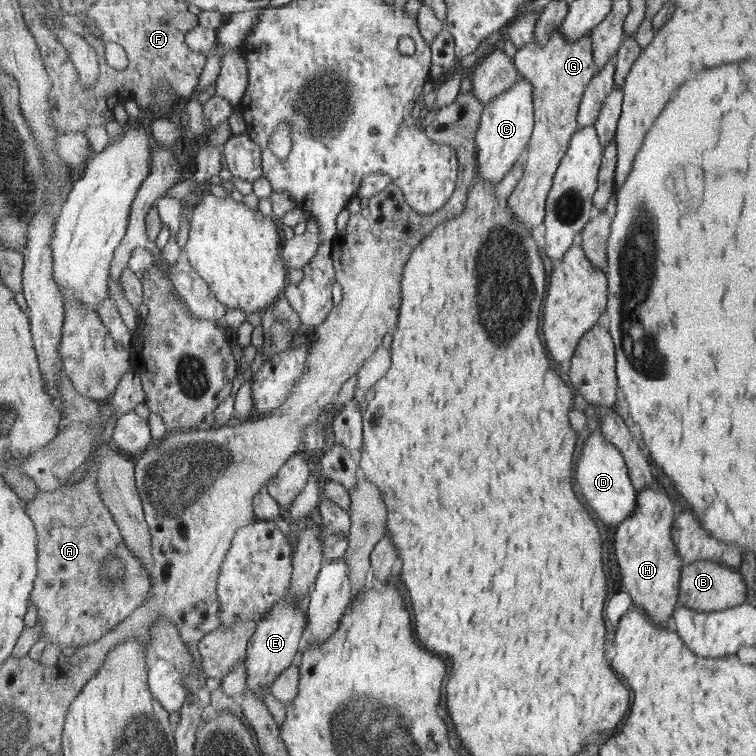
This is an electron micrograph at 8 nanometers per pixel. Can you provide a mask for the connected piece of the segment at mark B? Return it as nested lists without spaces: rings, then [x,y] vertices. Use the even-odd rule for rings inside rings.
[[[697,560],[684,566],[678,608],[691,608],[697,612],[715,612],[747,604],[747,580],[743,580],[740,568],[727,568],[711,560]]]

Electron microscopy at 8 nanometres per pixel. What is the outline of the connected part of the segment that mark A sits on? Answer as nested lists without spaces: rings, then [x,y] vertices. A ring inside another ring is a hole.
[[[93,466],[87,478],[83,478],[82,481],[72,485],[66,485],[60,489],[55,489],[53,492],[39,492],[35,499],[25,503],[27,514],[30,514],[31,518],[34,520],[38,532],[38,578],[35,581],[34,591],[32,592],[30,600],[39,608],[39,619],[41,620],[41,624],[43,624],[43,639],[47,644],[49,642],[57,642],[63,650],[65,650],[65,648],[71,648],[71,646],[73,646],[73,648],[86,647],[109,634],[117,625],[125,621],[133,611],[137,610],[139,606],[146,602],[147,596],[151,591],[151,586],[153,585],[149,576],[149,571],[143,567],[141,558],[127,546],[125,537],[122,535],[113,513],[102,499],[98,489],[97,474],[97,466]]]

